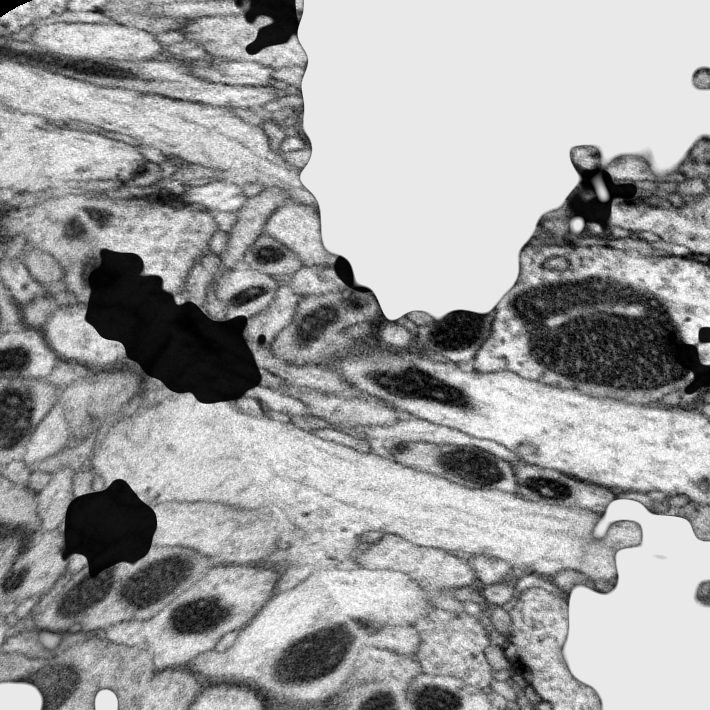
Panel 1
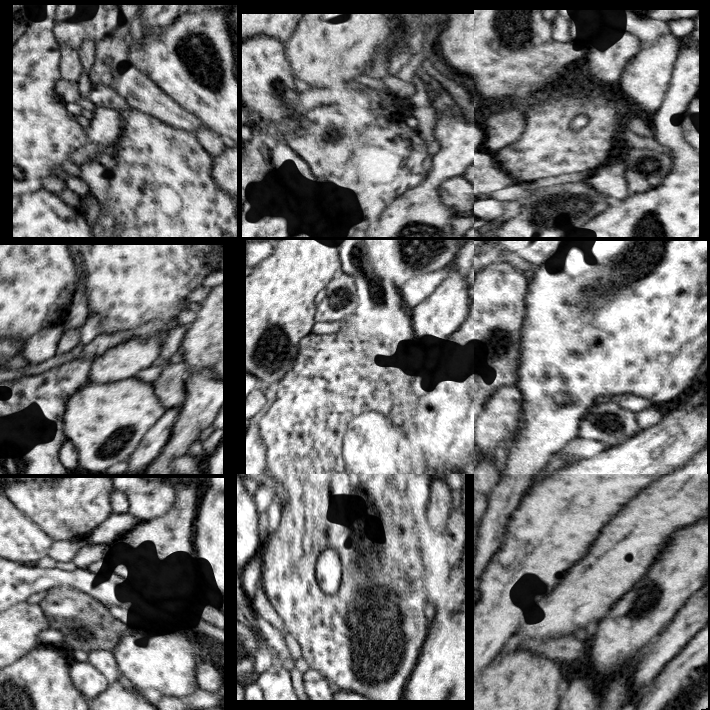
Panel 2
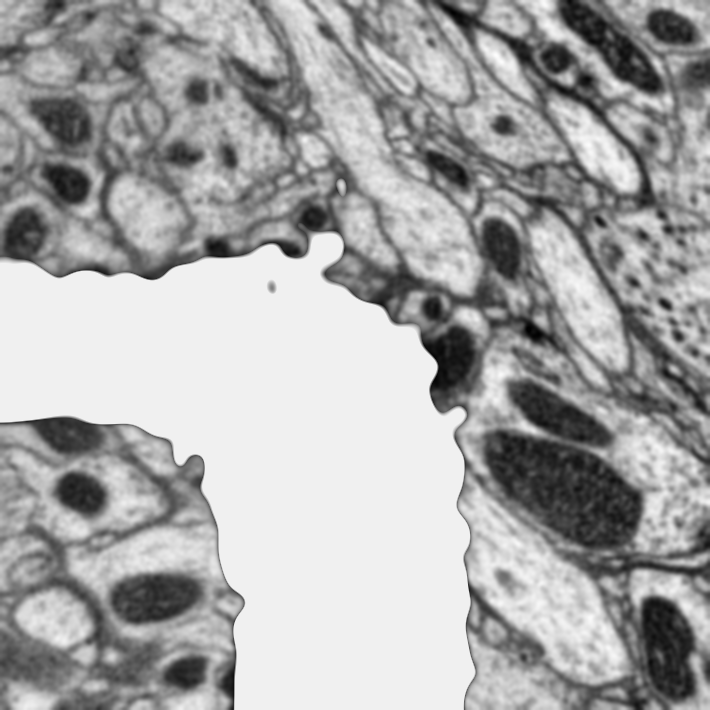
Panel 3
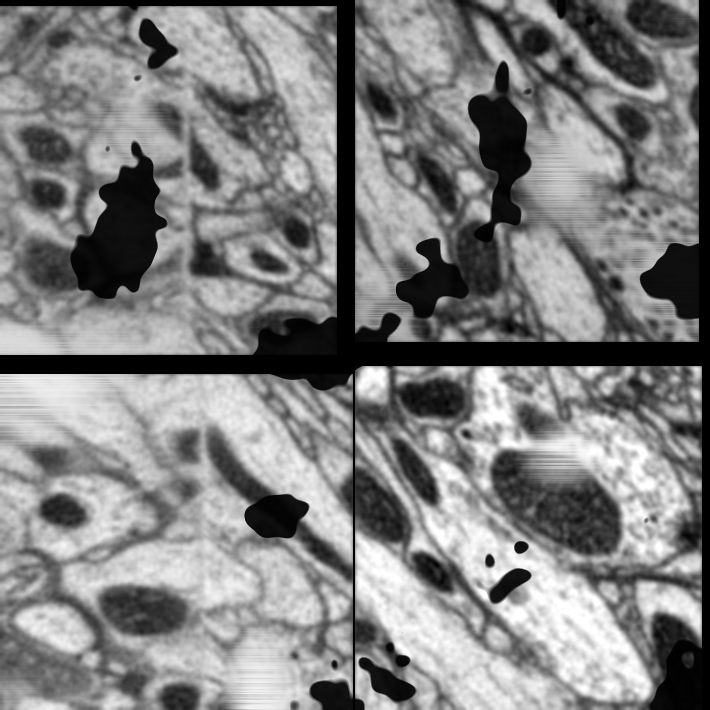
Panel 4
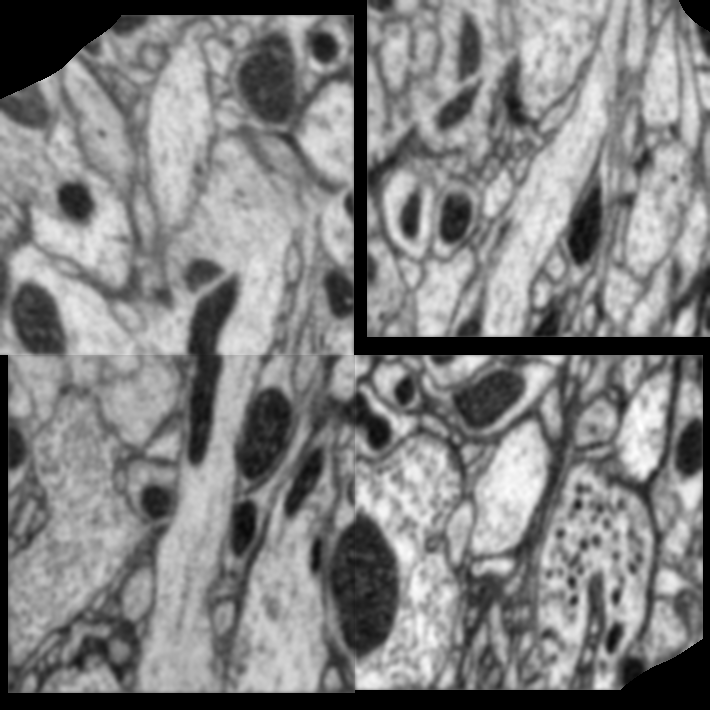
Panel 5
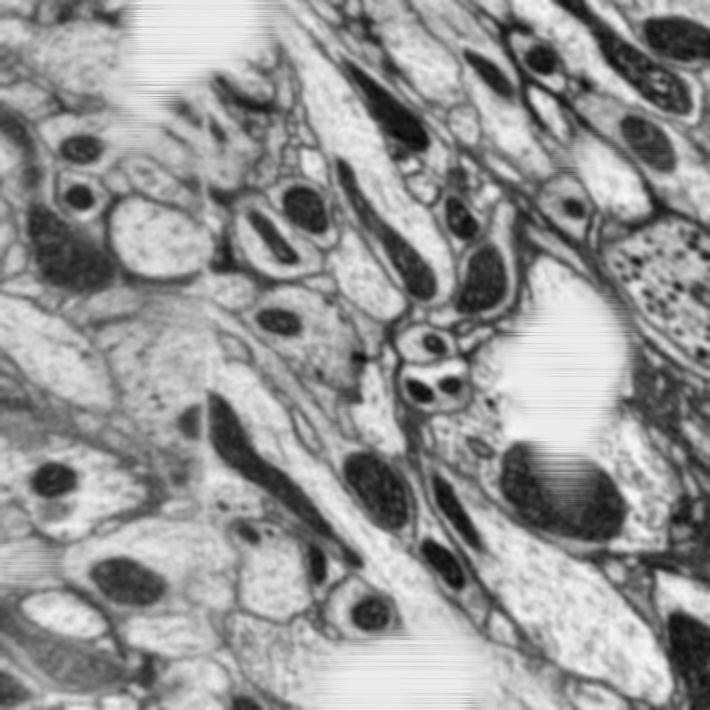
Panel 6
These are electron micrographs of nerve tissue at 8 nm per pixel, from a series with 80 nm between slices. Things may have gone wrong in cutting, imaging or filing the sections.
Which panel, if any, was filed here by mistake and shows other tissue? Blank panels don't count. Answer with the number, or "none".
2

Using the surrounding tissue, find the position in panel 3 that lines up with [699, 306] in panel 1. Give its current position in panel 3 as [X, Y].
[679, 502]

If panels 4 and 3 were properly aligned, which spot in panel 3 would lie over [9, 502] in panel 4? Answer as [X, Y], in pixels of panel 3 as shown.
[21, 476]

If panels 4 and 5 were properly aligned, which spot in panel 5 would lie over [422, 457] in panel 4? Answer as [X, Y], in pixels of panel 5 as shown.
[330, 453]

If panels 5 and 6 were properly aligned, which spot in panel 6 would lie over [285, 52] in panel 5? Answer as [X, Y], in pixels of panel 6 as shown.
[56, 229]

